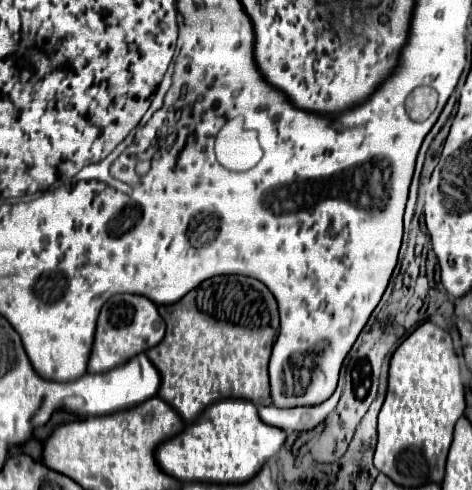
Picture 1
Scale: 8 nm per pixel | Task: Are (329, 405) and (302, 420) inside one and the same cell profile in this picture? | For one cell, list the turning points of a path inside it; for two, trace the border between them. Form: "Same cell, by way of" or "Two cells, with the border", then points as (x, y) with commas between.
Same cell, by way of (315, 418)

